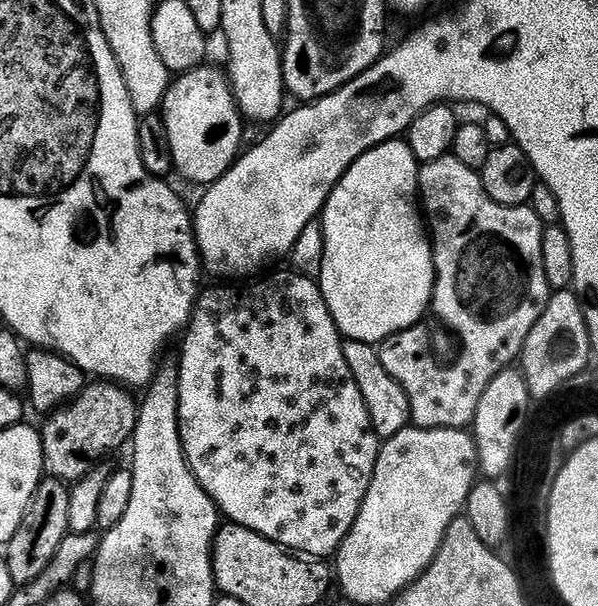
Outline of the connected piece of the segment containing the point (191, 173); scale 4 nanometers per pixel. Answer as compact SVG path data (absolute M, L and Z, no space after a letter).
M200 65L180 71L168 82L161 114L169 139L171 165L191 183L210 185L222 177L240 154L244 120L231 96L231 85L222 70Z

